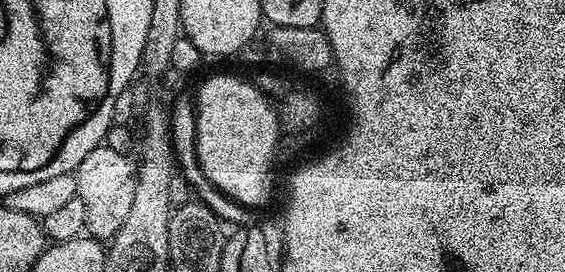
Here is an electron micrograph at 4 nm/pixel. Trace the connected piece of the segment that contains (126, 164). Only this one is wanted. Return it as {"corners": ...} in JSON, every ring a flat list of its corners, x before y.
{"corners":[[110,146,95,147,75,168,77,179,77,197,83,200,85,209,85,228,98,240,111,240,123,228,123,220,131,213,131,204,135,201,137,171,130,155,120,154]]}

